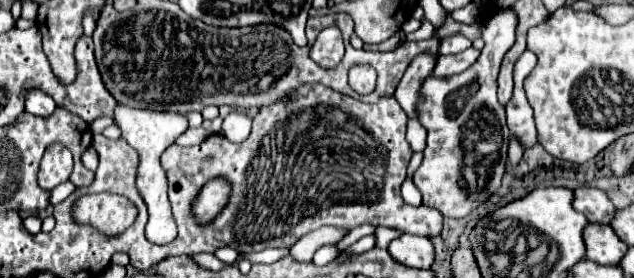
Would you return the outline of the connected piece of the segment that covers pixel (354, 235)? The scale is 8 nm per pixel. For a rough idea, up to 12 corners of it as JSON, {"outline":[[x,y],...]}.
{"outline":[[362,225],[351,230],[336,243],[339,251],[371,235],[377,227]]}

